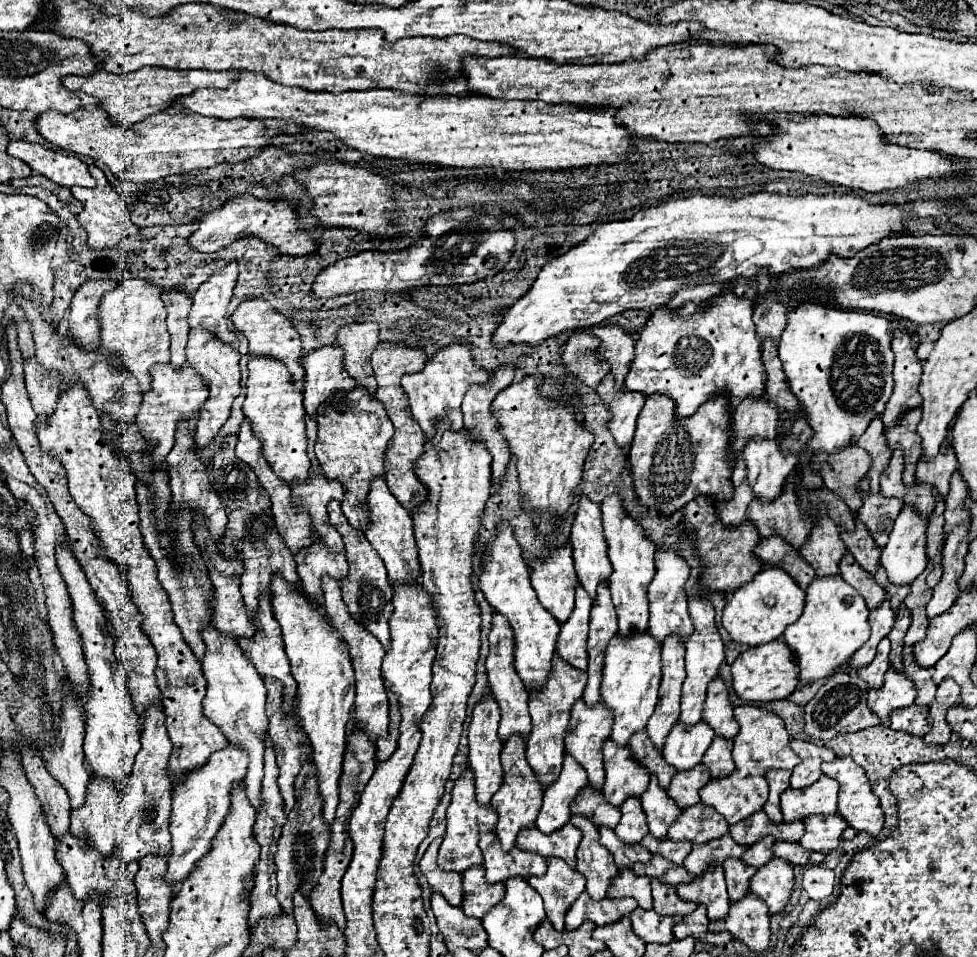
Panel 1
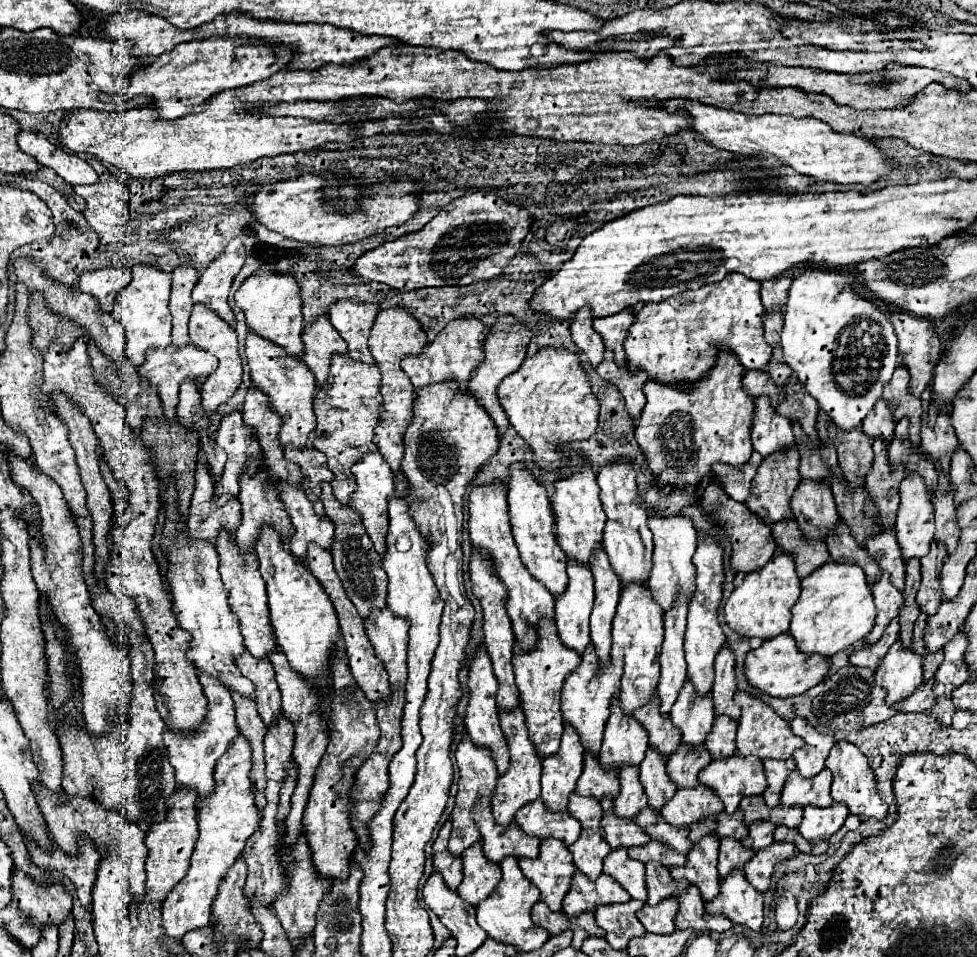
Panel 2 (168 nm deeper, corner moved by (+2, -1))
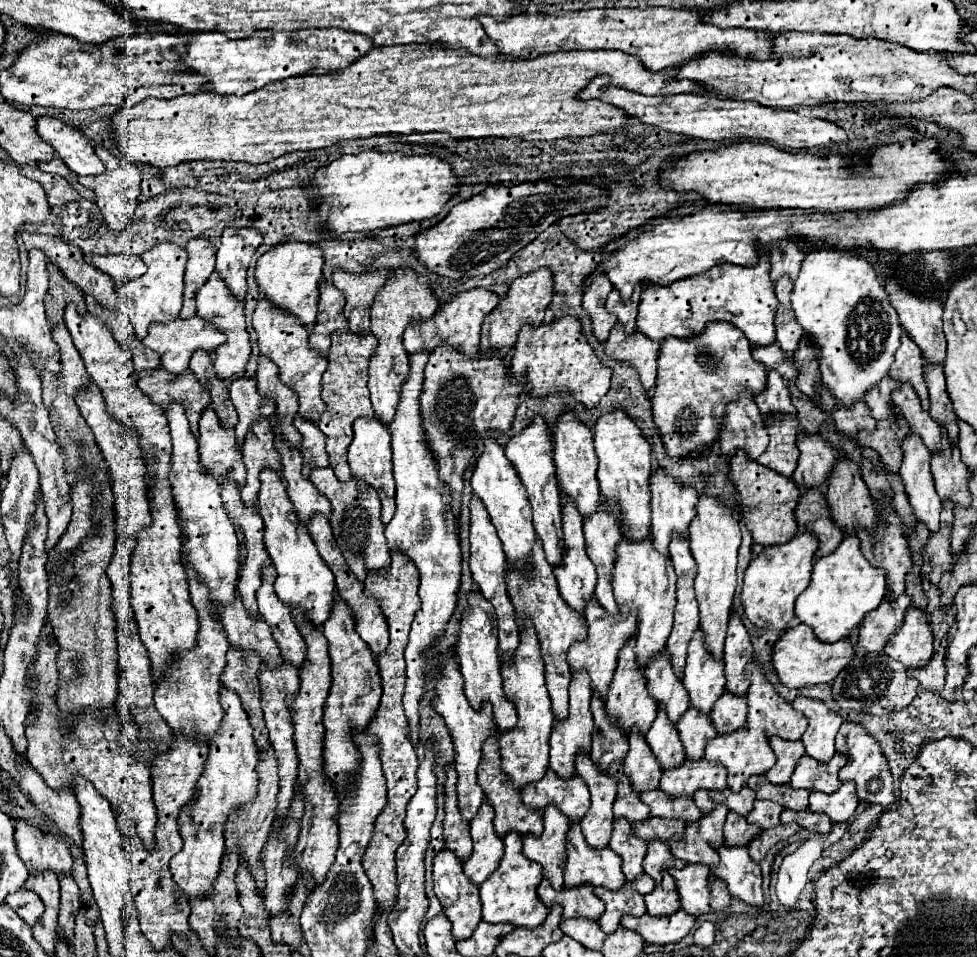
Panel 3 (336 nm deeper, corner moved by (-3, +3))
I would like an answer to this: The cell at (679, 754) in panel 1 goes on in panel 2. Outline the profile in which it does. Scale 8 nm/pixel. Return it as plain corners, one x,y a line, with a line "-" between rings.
686,682
678,700
674,702
670,720
680,730
682,742
686,746
690,746
690,748
702,746
714,724
712,696
708,694
704,698
698,698
694,694
694,686
690,682

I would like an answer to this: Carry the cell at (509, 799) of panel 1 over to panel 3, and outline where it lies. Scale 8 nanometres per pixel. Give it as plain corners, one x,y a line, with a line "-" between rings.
523,628
519,632
519,646
509,662
501,664
503,674
503,688
507,698
517,708
517,724
511,732
503,732
499,746
503,758
503,772
509,776
515,788
523,788
525,784
537,782
543,778
547,770
547,756
549,756
549,736
553,728
553,712
551,700
543,680
543,658
539,652
539,638
535,636
535,628

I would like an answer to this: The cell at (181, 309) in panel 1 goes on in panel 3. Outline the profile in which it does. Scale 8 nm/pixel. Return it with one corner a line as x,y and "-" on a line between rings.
191,238
187,244
189,260
185,270
185,296
181,318
195,316
195,294
207,282
211,272
215,270
215,246
205,238

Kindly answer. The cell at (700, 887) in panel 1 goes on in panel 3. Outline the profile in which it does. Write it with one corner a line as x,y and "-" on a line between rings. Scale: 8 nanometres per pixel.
717,804
707,816
701,816
699,824
685,824
683,836
679,836
679,840
671,840
669,844
671,854
689,864
701,862
705,866
717,866
717,846
723,844
725,816
727,806

